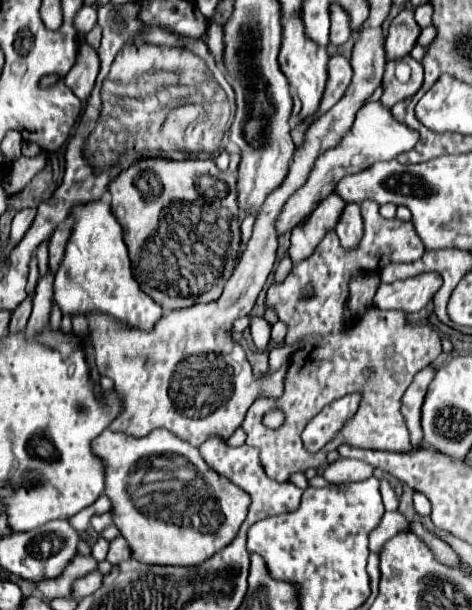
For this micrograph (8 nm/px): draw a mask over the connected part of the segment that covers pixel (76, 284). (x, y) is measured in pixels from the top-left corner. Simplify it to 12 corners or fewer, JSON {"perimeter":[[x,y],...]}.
{"perimeter":[[106,200],[76,204],[54,276],[62,312],[150,330],[162,308],[130,270]]}

